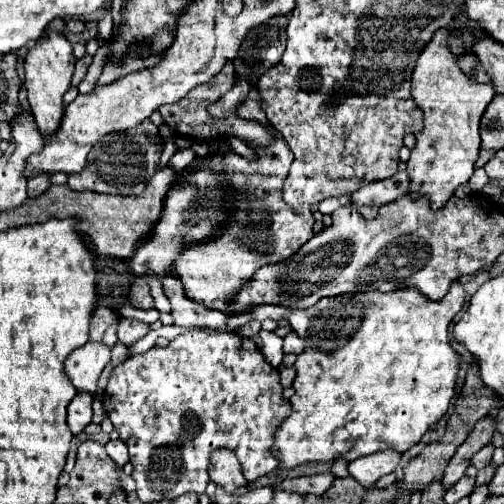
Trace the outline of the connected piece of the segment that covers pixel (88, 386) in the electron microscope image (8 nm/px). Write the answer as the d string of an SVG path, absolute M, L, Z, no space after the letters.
M89 341L67 357L65 371L77 391L95 393L97 379L105 369L105 365L109 363L109 359L111 359L111 349L105 343Z

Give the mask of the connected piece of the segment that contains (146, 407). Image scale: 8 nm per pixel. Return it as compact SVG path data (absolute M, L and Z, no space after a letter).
M187 331L187 333L179 335L179 337L175 337L167 347L153 347L147 353L133 355L127 361L123 361L121 365L117 365L111 371L111 377L109 377L109 383L107 383L107 389L105 389L105 397L103 397L103 405L105 405L105 411L107 411L113 427L119 433L119 439L123 443L127 443L127 447L129 447L129 457L131 457L131 465L133 465L131 477L137 483L135 493L143 503L161 501L161 499L175 499L175 497L179 497L179 495L183 495L187 491L195 491L197 495L205 493L205 487L207 487L207 481L209 481L209 475L207 475L209 457L219 447L233 449L233 453L241 461L243 475L245 475L245 479L249 483L253 483L261 475L267 475L267 473L275 471L277 465L279 465L275 453L271 451L271 447L275 443L275 431L291 415L291 403L283 399L283 385L279 381L279 371L275 367L271 367L263 359L263 353L259 351L259 347L251 339L239 337L237 333L209 333L209 331Z

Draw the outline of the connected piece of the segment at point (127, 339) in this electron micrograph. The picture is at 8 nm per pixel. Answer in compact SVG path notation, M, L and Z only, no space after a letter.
M121 319L119 327L117 327L117 335L119 335L119 341L125 343L125 345L131 345L135 341L139 341L141 337L145 337L149 331L149 325L143 323L143 321L137 321L137 319Z

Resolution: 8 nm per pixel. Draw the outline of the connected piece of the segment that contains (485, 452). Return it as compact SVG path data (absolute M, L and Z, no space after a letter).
M493 443L485 445L481 451L477 451L477 453L471 457L471 465L473 465L477 471L483 471L483 469L491 467L491 461L493 461L493 451L495 451L495 445L493 445Z

